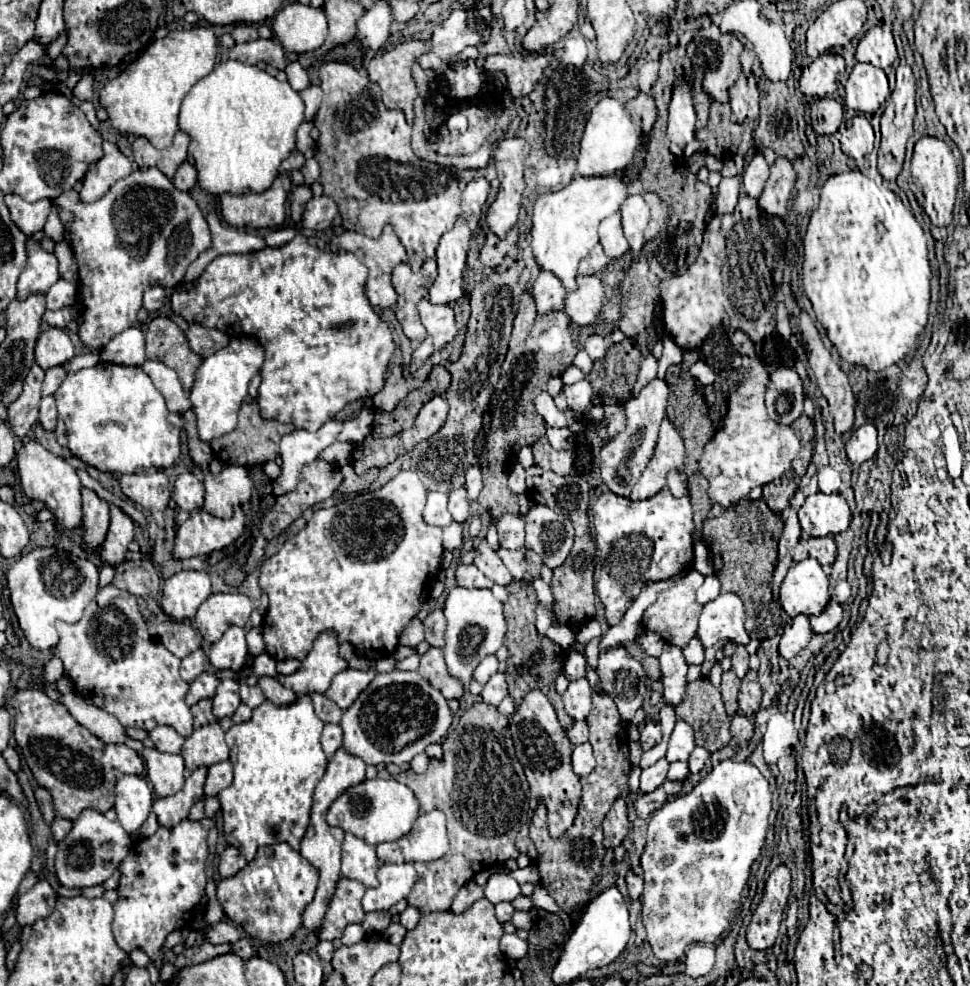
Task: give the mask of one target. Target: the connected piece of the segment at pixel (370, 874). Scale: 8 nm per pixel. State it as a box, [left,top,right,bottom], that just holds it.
[341,834,379,886]

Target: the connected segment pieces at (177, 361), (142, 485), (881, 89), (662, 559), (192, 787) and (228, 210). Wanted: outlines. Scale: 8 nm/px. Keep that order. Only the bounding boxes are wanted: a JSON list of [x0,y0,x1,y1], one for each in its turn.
[[145,318,203,392],[119,470,171,512],[845,64,890,114],[593,488,693,626],[153,766,207,826],[221,176,287,229]]

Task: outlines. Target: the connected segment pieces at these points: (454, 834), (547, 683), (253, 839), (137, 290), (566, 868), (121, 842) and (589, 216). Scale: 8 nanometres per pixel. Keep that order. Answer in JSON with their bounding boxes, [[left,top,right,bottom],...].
[[395,702,529,914],[505,550,573,730],[217,694,327,860],[57,168,211,348],[531,692,629,916],[55,810,133,888],[533,174,629,290]]

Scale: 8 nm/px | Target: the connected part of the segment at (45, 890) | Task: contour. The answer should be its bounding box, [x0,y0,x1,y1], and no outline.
[15,878,57,926]

